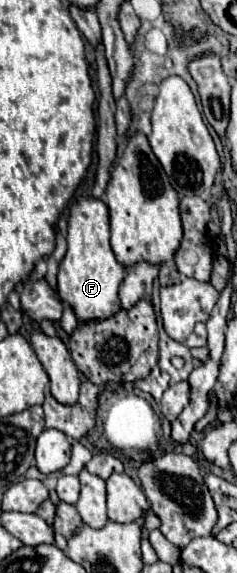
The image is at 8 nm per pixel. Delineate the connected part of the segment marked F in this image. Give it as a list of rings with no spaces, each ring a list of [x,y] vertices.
[[[79,197],[77,203],[71,207],[69,223],[67,223],[67,245],[69,245],[67,253],[65,253],[63,261],[59,263],[59,277],[57,277],[59,297],[63,297],[63,301],[73,307],[79,321],[91,321],[91,319],[115,315],[121,309],[121,301],[119,301],[117,291],[119,291],[119,283],[121,283],[121,275],[123,275],[125,267],[117,263],[117,259],[111,251],[111,243],[109,243],[109,209],[101,199]]]

